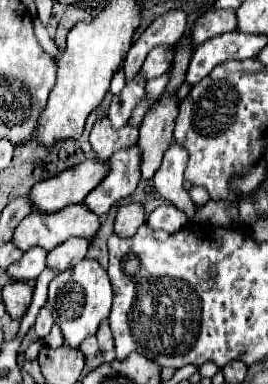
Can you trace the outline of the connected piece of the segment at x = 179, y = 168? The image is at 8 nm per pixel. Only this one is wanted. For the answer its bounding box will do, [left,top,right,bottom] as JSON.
[153,144,197,220]

